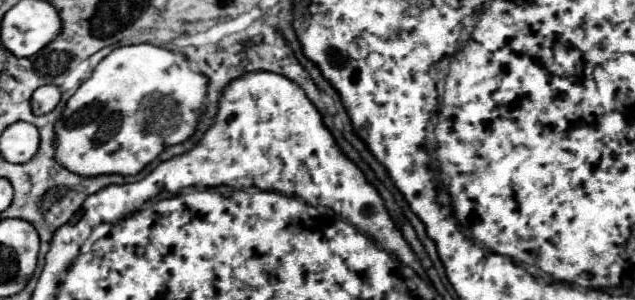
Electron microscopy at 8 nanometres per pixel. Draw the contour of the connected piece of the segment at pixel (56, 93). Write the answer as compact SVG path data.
M49 84L49 86L37 88L33 92L33 114L37 114L37 116L49 114L51 110L55 110L59 100L61 100L61 90L57 86Z

